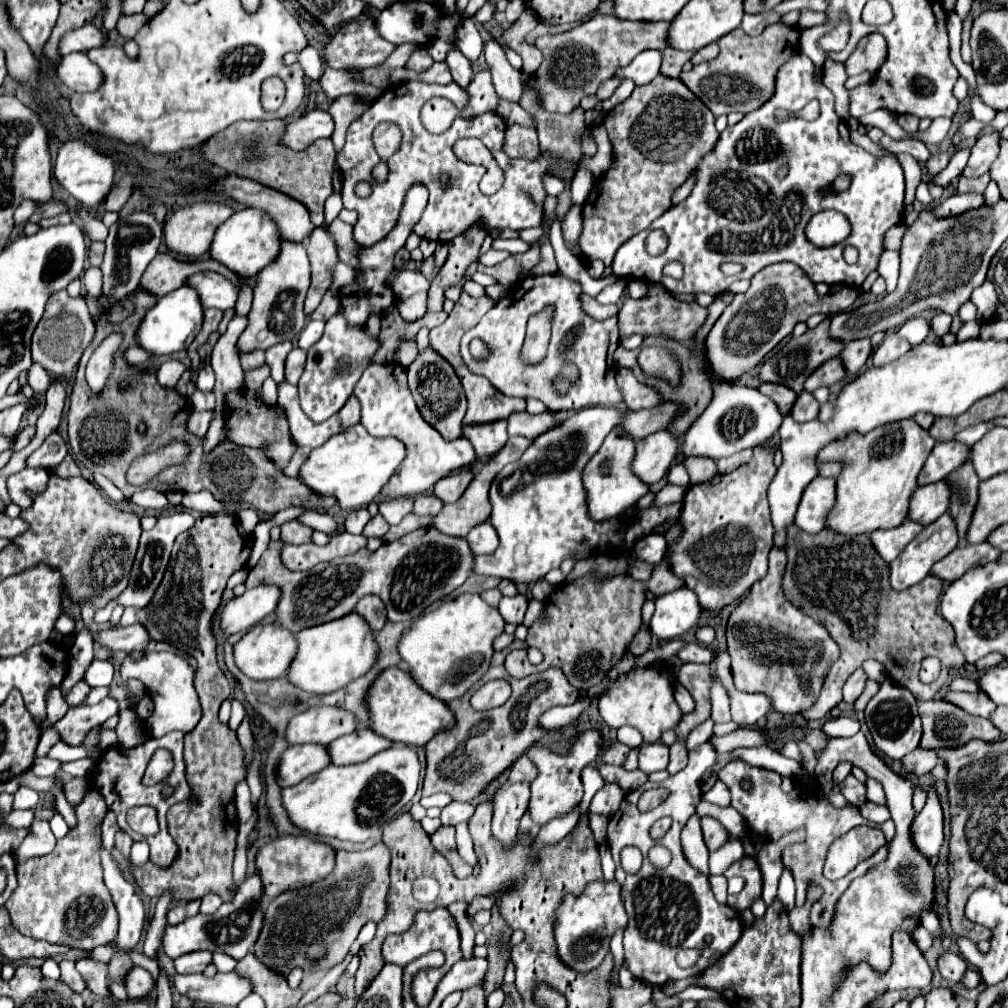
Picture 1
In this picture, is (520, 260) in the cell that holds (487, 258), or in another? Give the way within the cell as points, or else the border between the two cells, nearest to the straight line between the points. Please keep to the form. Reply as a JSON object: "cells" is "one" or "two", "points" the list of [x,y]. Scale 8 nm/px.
{"cells":"two","points":[[484,265],[486,267],[495,267],[496,265],[502,263],[502,261],[505,261],[508,257],[510,257],[512,253]]}

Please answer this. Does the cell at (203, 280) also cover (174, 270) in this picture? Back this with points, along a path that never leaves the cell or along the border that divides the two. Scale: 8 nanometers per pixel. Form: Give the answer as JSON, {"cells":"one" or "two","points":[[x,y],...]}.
{"cells":"two","points":[[184,285],[184,281],[190,275],[196,274],[198,271],[210,270],[227,277],[239,288]]}

